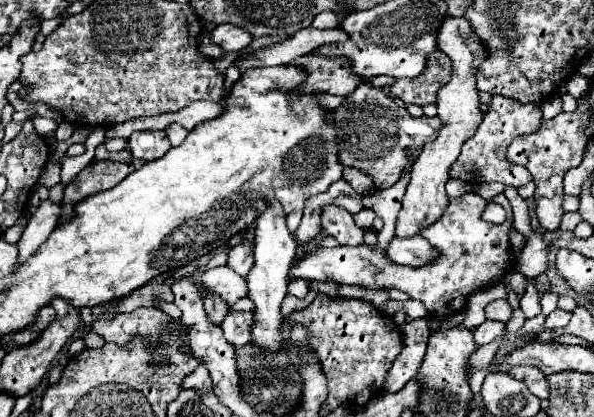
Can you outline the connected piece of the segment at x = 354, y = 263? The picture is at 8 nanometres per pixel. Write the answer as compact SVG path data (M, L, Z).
M467 192L459 198L451 198L443 216L421 230L421 236L429 240L431 246L439 252L439 256L435 256L425 266L413 268L413 266L395 264L379 246L361 244L361 246L319 248L315 250L315 254L307 254L303 262L297 262L291 268L289 276L305 278L305 280L331 280L337 284L363 286L369 290L395 288L409 294L413 300L423 302L427 306L429 318L435 318L435 320L451 318L463 312L473 292L491 288L503 276L515 272L515 254L509 242L509 234L513 230L511 204L505 198L505 194L497 194L493 200L501 204L507 212L507 220L503 224L485 222L481 218L487 206L487 200L481 198L479 194Z

